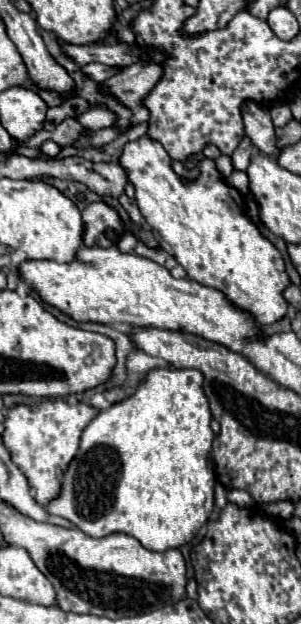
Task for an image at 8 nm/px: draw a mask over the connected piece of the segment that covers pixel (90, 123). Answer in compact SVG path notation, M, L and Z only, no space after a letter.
M95 108L95 110L89 110L85 114L79 116L79 124L85 128L85 130L101 130L101 128L111 128L113 124L117 122L117 114L113 114L111 110L101 110L101 108Z

